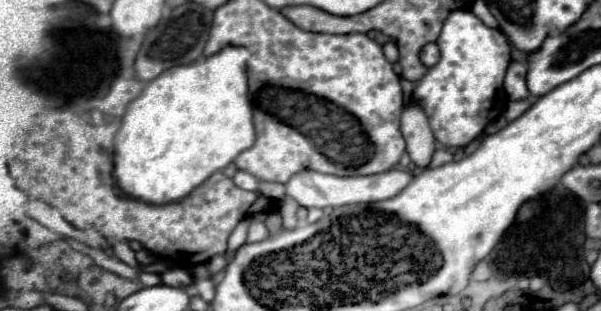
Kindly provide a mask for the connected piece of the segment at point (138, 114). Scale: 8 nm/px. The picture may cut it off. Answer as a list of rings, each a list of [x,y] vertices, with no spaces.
[[[226,46],[192,64],[168,68],[148,82],[142,94],[128,104],[114,138],[114,174],[126,196],[150,204],[182,200],[208,176],[228,166],[240,152],[254,144],[256,132],[248,102],[248,60],[252,54],[252,46]]]

